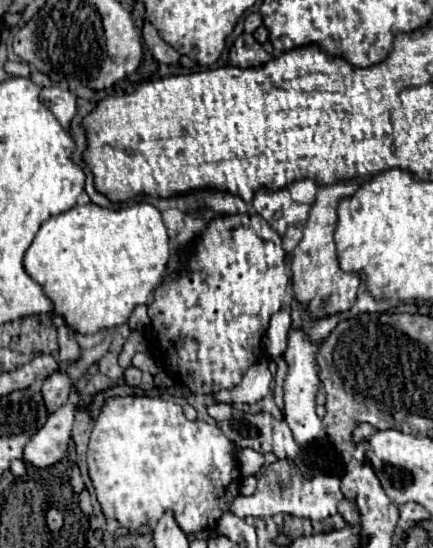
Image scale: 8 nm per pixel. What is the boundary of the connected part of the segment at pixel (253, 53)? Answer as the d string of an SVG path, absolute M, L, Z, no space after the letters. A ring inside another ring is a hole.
M243 34L229 50L229 60L237 68L257 68L273 60L273 56L267 54L265 48L251 34Z

